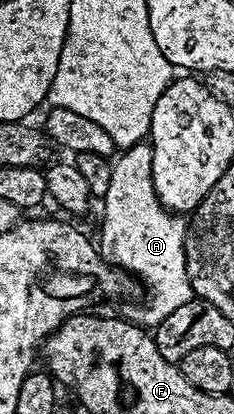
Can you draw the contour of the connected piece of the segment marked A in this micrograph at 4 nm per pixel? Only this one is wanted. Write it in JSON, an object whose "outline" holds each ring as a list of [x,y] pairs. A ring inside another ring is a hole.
{"outline":[[[139,143],[137,145],[131,145],[123,148],[121,152],[117,154],[116,160],[112,165],[111,183],[109,184],[108,193],[104,198],[104,204],[102,206],[104,206],[102,209],[102,245],[100,241],[100,252],[102,256],[110,262],[111,266],[117,267],[119,270],[125,271],[127,274],[129,274],[128,272],[135,273],[135,275],[138,276],[144,284],[146,284],[146,289],[150,292],[150,309],[132,310],[131,313],[128,313],[129,320],[133,321],[134,324],[143,327],[156,327],[161,323],[161,321],[168,319],[168,315],[172,311],[176,311],[176,307],[180,307],[184,303],[188,303],[192,300],[194,297],[194,288],[190,286],[190,280],[186,274],[186,230],[188,225],[181,216],[169,212],[158,202],[158,196],[156,195],[154,184],[152,183],[152,151],[150,150],[149,144]]]}

